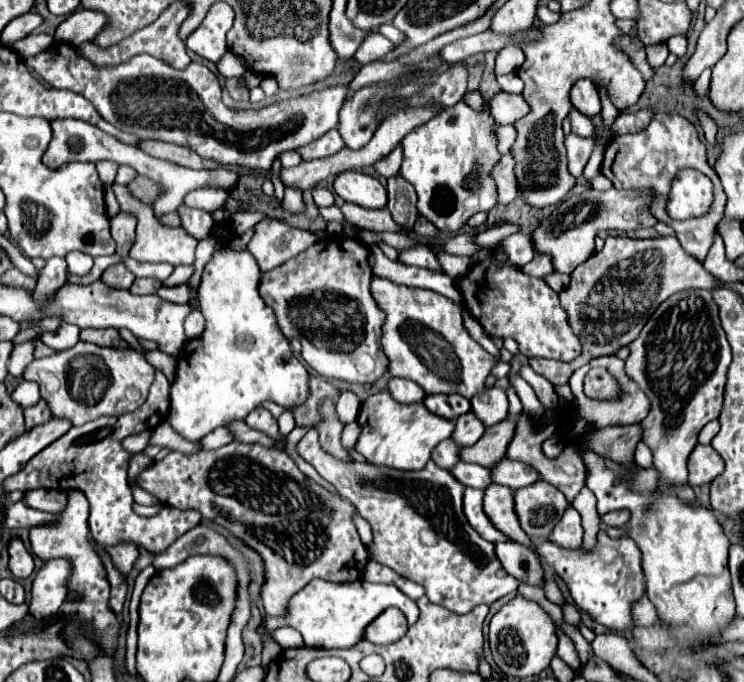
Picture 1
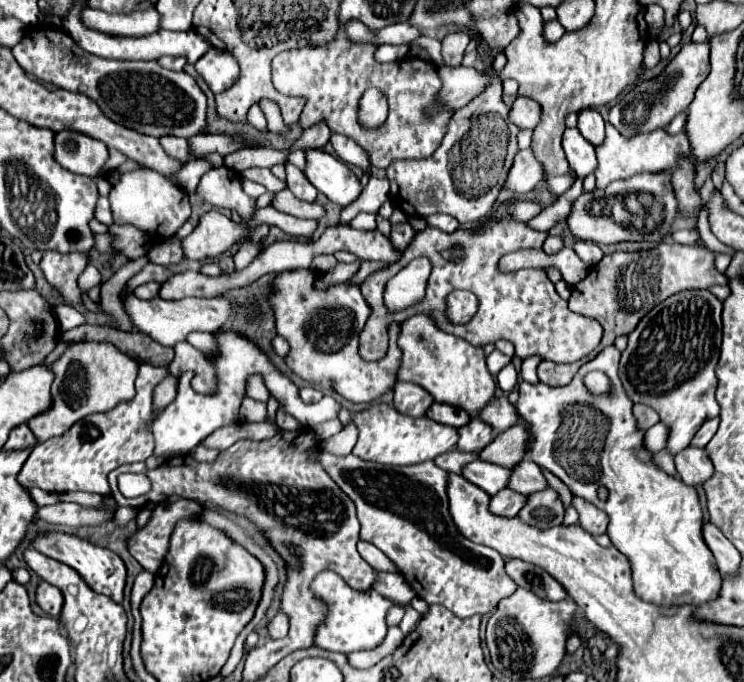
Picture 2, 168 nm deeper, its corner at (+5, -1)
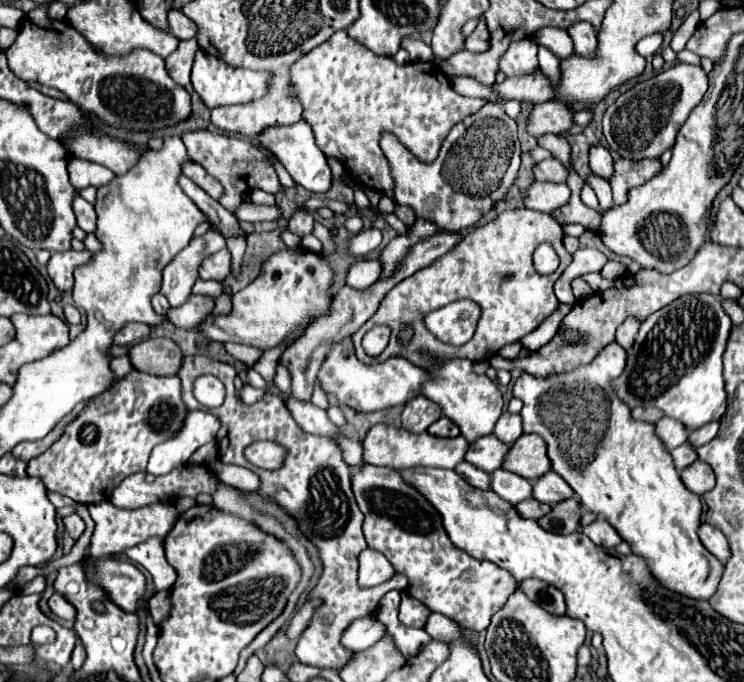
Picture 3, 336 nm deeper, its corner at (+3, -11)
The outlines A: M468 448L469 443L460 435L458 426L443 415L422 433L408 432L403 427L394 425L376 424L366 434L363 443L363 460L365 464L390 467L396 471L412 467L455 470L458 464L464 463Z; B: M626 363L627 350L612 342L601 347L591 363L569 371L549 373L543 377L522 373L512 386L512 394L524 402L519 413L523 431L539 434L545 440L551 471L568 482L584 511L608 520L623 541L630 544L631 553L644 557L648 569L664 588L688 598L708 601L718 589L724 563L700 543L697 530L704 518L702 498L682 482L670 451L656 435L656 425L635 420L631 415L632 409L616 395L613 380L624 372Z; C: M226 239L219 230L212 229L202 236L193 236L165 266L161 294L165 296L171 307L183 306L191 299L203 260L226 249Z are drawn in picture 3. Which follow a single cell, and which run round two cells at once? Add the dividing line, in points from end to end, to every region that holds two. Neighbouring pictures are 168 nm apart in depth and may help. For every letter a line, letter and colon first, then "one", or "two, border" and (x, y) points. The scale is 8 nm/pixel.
A: two, border (427, 432), (437, 436), (459, 435)
B: one
C: one

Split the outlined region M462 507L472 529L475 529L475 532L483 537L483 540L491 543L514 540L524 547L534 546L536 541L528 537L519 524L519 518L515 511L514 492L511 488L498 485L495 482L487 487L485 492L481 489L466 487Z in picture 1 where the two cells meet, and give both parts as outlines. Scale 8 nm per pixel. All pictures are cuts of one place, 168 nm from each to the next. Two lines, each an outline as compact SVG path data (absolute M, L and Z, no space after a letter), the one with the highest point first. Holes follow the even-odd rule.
M495 482L484 492L484 510L494 523L510 540L524 547L533 547L535 542L523 532L515 511L514 492L511 488Z
M466 487L464 490L462 507L464 515L475 532L483 537L483 540L495 542L510 541L505 533L497 529L494 523L489 520L484 510L484 491Z

